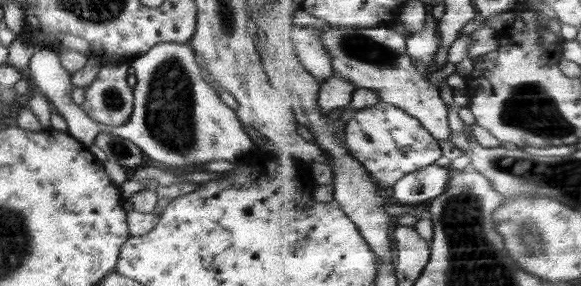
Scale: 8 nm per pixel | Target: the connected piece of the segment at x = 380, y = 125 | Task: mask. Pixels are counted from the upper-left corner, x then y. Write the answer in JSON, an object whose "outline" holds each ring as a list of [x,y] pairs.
{"outline":[[[384,99],[357,112],[348,124],[346,138],[353,156],[384,186],[396,186],[407,174],[432,166],[445,155],[441,141],[418,117]]]}

